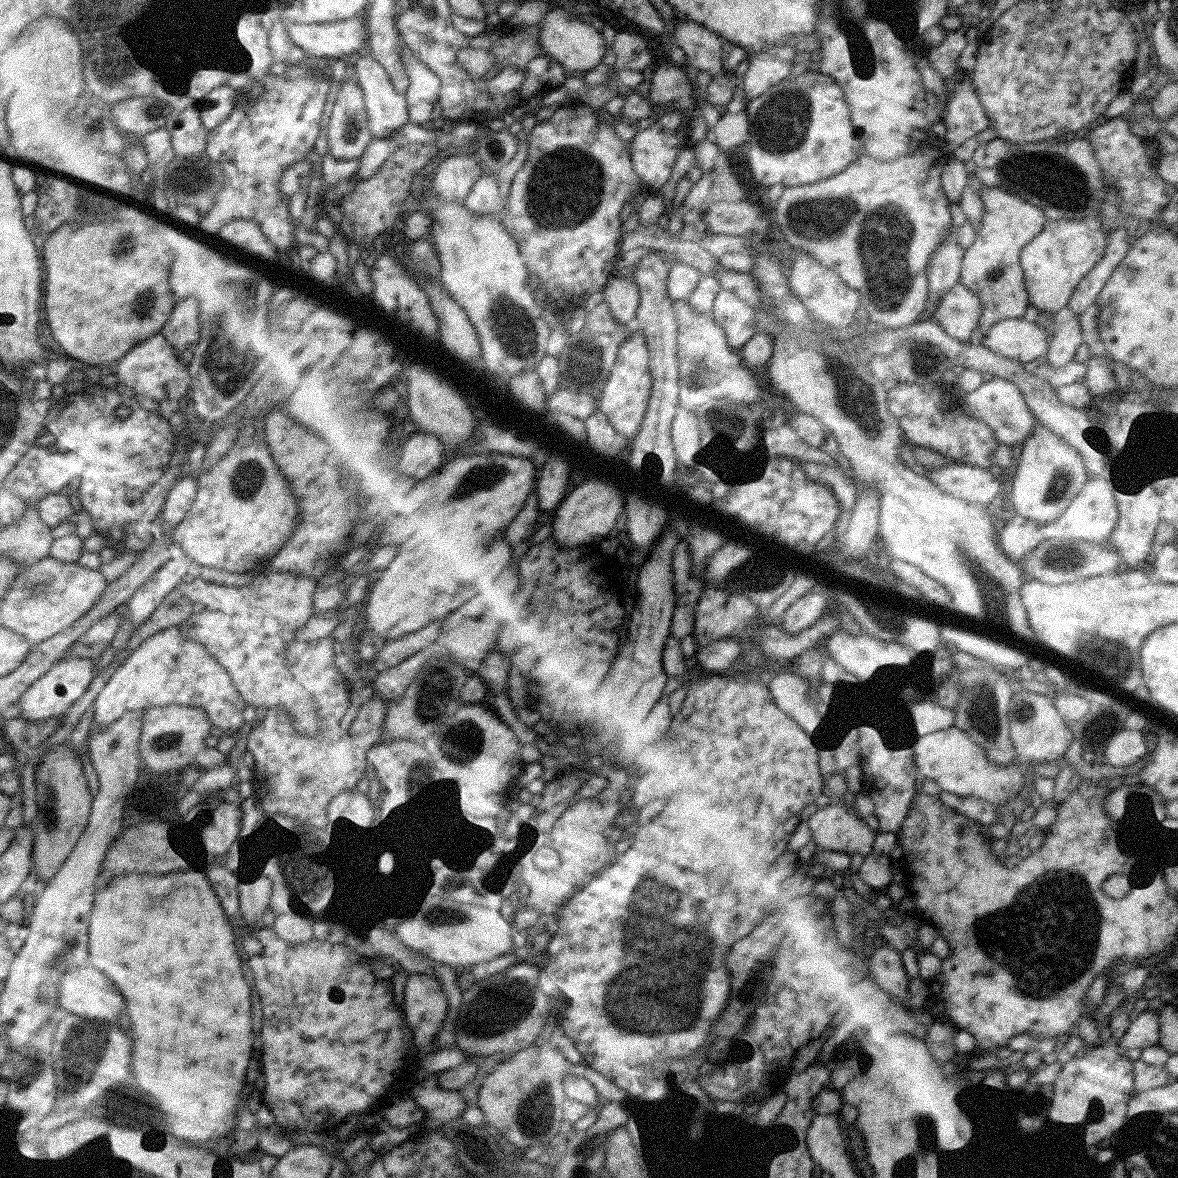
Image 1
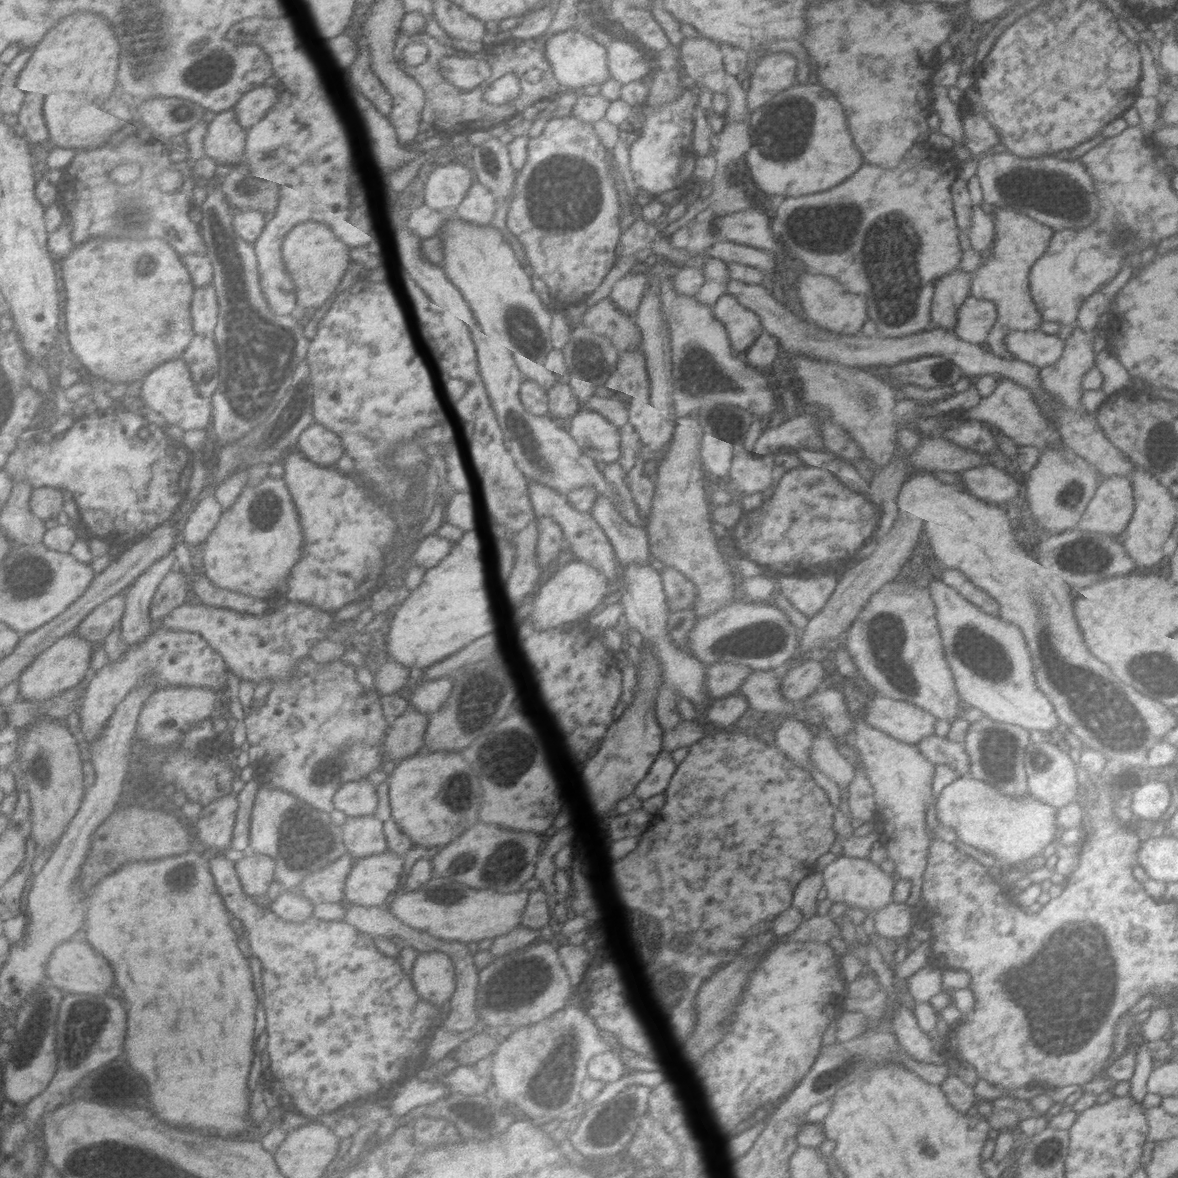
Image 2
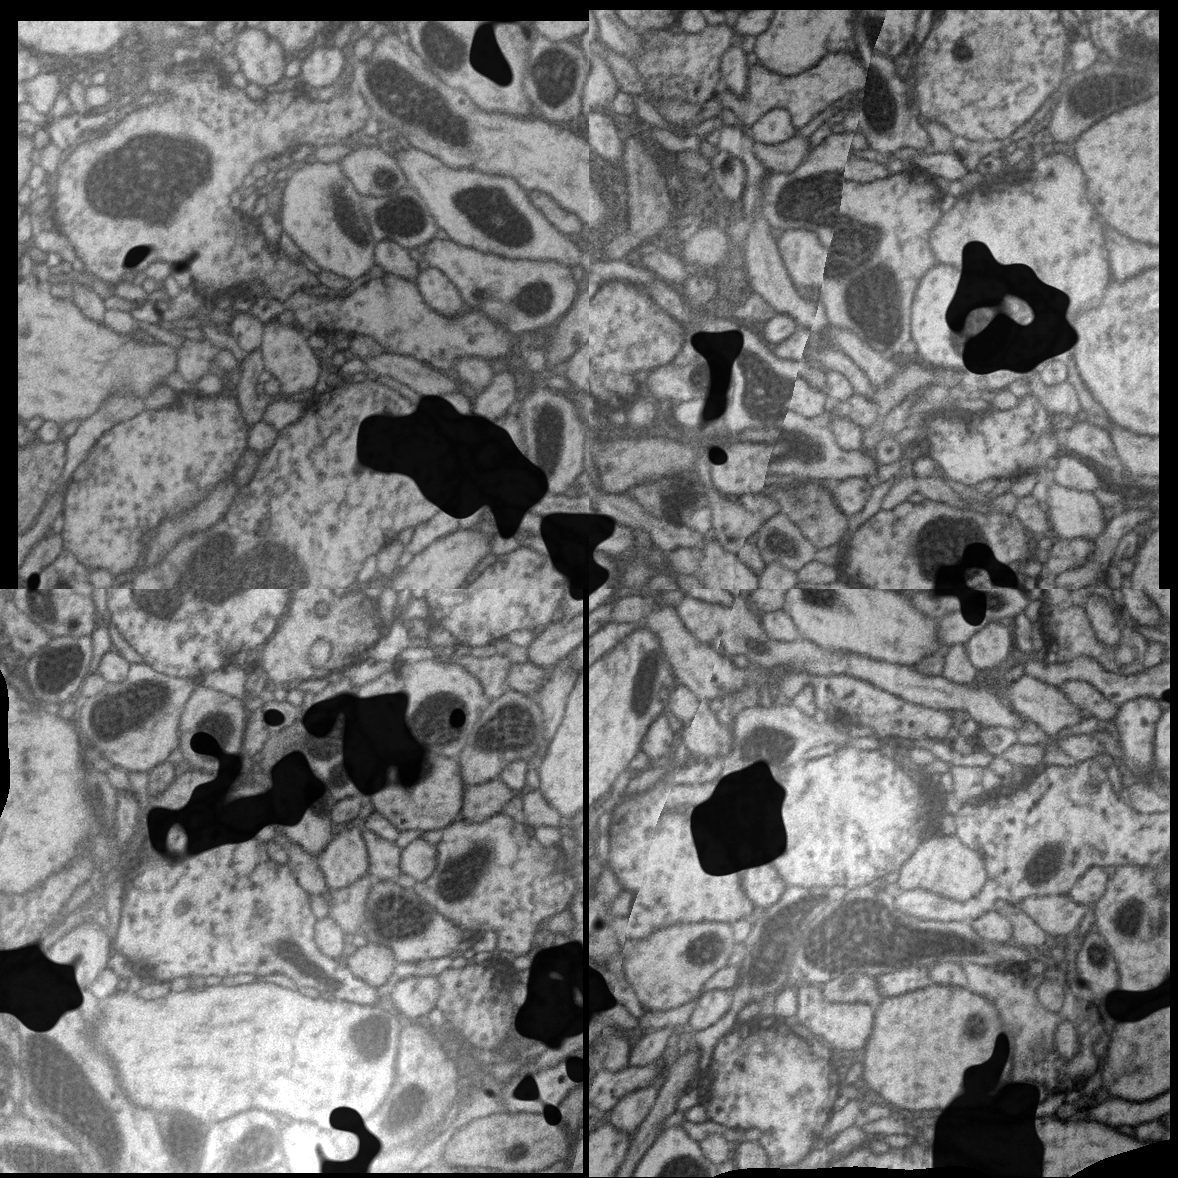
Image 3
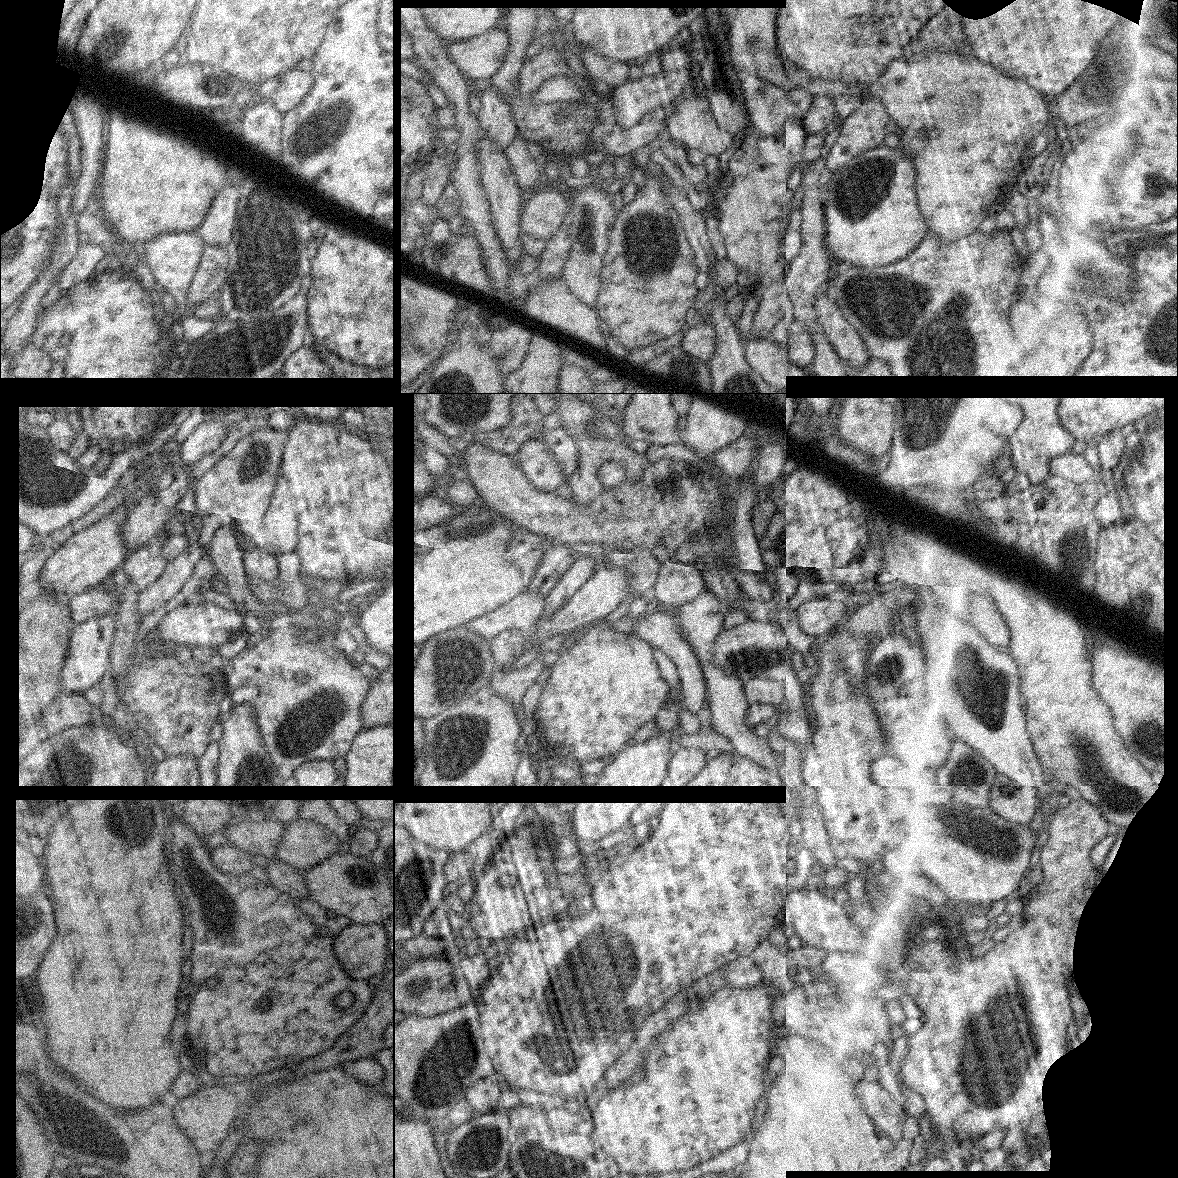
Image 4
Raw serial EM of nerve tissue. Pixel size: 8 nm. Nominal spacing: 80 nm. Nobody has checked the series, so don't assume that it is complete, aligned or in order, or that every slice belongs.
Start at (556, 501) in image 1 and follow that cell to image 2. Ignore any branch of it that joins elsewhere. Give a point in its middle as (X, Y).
(551, 542)

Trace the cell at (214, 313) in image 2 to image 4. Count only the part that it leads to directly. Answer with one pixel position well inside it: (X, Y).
(217, 228)

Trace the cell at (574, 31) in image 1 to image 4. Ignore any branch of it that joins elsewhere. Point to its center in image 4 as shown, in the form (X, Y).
(690, 122)

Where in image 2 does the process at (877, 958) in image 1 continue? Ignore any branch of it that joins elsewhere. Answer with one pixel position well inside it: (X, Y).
(908, 1035)

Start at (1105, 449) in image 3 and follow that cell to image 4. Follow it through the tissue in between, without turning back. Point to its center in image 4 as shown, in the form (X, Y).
(768, 107)

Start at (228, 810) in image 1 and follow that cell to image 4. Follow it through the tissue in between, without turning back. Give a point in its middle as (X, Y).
(179, 778)

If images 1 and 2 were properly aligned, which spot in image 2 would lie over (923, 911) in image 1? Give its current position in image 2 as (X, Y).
(938, 959)

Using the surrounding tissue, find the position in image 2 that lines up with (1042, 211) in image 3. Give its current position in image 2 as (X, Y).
(895, 45)

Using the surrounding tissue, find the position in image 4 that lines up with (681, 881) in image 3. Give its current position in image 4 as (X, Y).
(325, 484)

